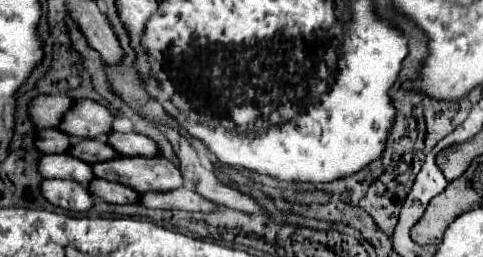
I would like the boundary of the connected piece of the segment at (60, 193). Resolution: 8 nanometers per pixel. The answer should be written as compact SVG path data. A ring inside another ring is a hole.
M43 180L41 194L53 206L71 212L87 212L93 206L89 190L75 180Z

